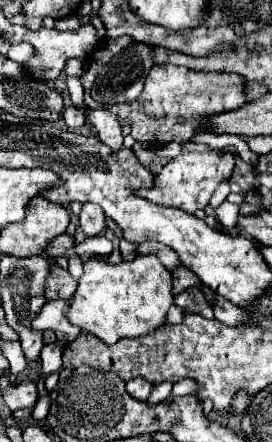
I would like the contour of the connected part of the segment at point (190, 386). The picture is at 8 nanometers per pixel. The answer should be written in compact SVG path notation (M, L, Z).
M180 380L174 384L170 396L172 398L178 398L178 396L188 396L188 394L194 394L198 390L198 386L192 382L192 380Z

